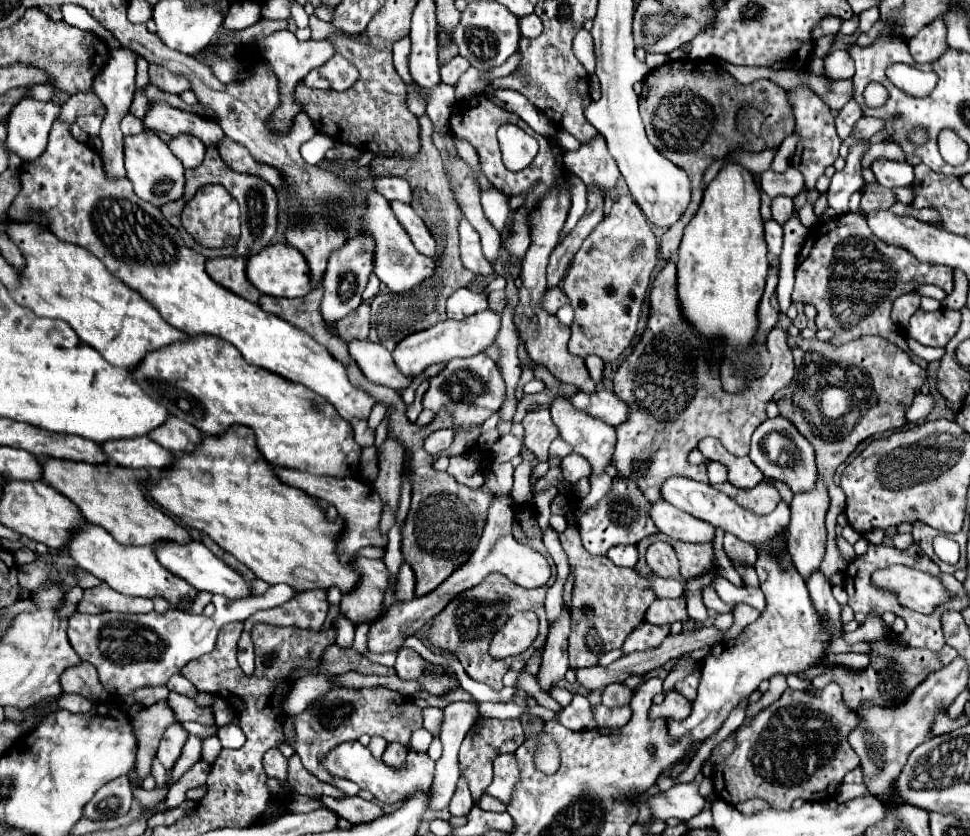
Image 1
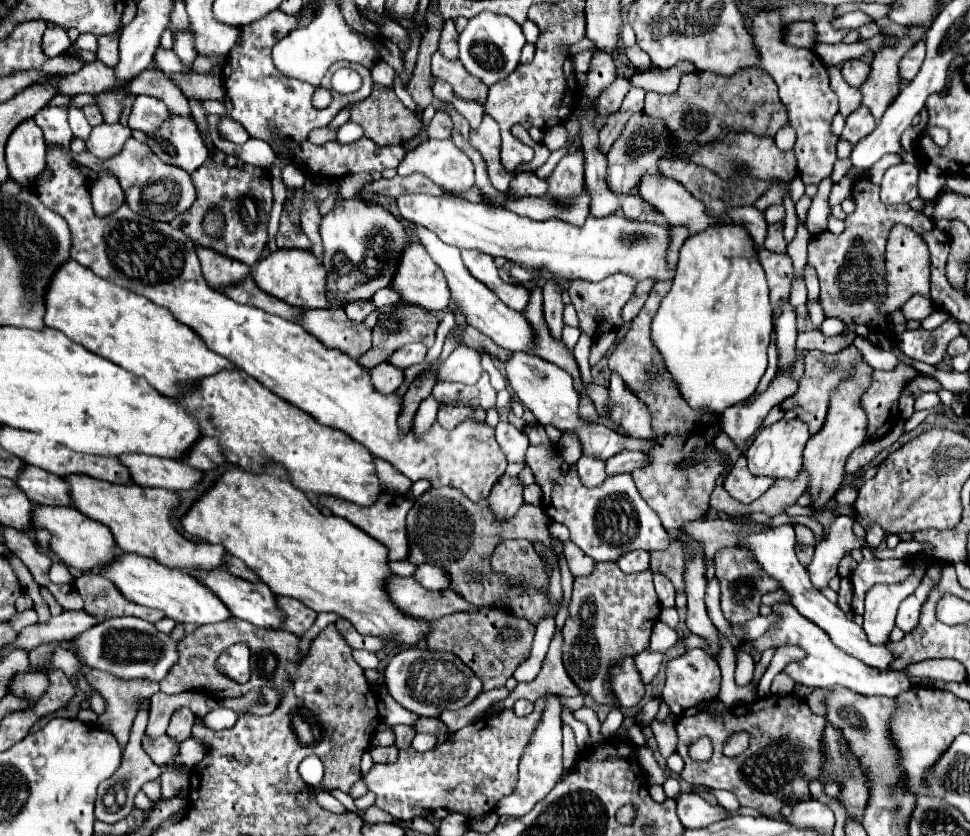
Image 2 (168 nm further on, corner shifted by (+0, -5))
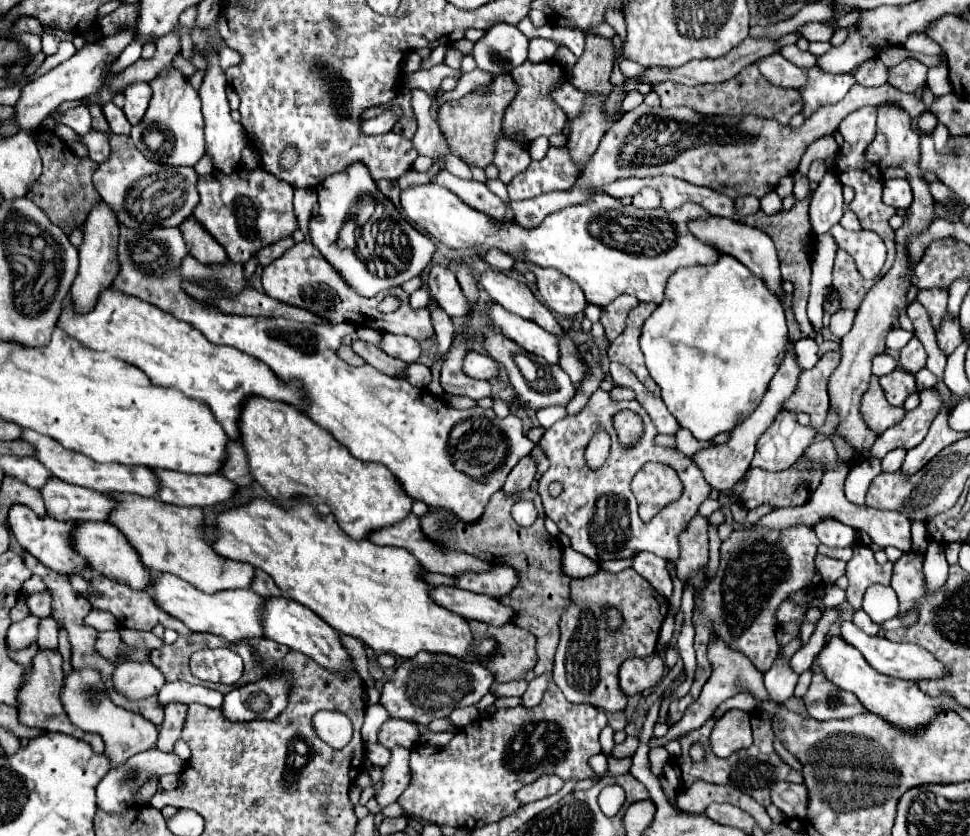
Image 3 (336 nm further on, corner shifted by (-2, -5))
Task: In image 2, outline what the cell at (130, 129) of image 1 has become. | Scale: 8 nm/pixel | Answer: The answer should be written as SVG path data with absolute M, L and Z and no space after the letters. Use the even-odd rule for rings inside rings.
M101 124L101 126L95 126L91 130L91 136L87 140L87 150L105 160L105 158L111 158L115 156L117 152L121 152L125 140L131 136L131 128L123 126L123 124Z

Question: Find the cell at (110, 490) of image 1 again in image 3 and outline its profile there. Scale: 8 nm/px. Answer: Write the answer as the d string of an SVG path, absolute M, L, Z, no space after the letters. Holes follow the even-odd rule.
M109 494L115 500L115 512L109 512L109 522L117 526L129 544L137 550L139 560L151 572L169 572L185 582L193 584L201 592L249 588L255 568L247 562L235 562L213 552L213 548L203 540L201 524L203 512L197 506L177 506L167 504L157 498L145 498L139 494Z

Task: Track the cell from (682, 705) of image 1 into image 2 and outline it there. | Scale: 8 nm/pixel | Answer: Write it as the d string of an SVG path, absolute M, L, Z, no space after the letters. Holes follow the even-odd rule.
M795 694L757 698L751 704L739 704L727 710L723 716L713 716L707 710L701 710L695 716L679 718L675 724L678 737L676 752L685 760L681 778L693 786L729 790L737 796L741 806L757 808L765 814L779 814L785 806L781 800L783 796L797 796L805 800L809 796L809 780L821 778L825 762L821 744L823 726L825 718L811 714L805 700ZM739 730L749 732L749 748L737 758L723 756L721 748L725 740ZM701 736L709 736L713 740L715 752L709 762L695 762L687 752L695 738Z

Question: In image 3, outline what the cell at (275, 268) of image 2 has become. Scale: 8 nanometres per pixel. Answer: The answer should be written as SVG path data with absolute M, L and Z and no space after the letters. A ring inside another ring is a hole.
M307 242L295 244L281 258L277 258L269 266L265 266L261 280L263 280L263 292L267 296L271 296L279 302L291 304L291 306L305 308L317 316L323 316L325 320L331 320L333 324L351 322L357 326L369 326L369 328L379 330L379 332L405 334L405 336L411 336L415 340L423 340L423 338L429 338L433 334L429 310L427 308L411 310L409 308L409 294L405 294L401 288L385 290L385 292L377 294L375 298L363 298L355 290L347 288L347 284L343 284L341 276L335 274L335 268L331 268L331 264L323 258L323 254L313 244L307 244ZM387 296L395 296L399 300L399 308L391 314L379 312L379 304Z

